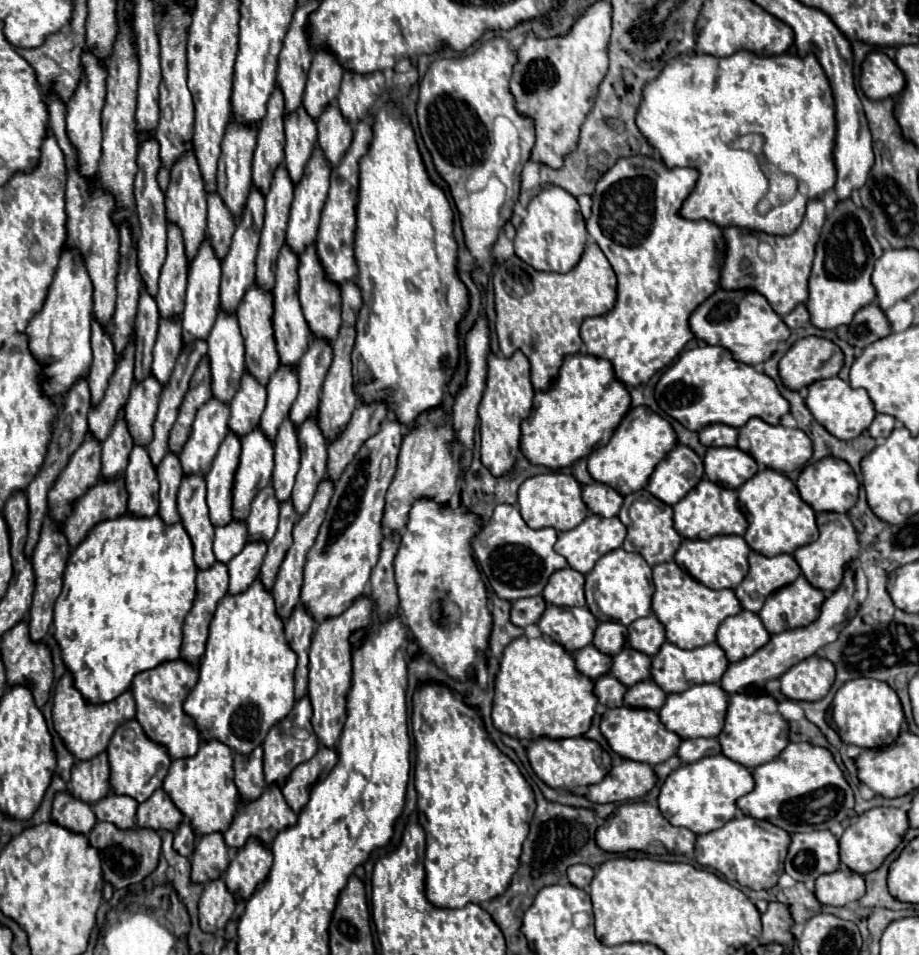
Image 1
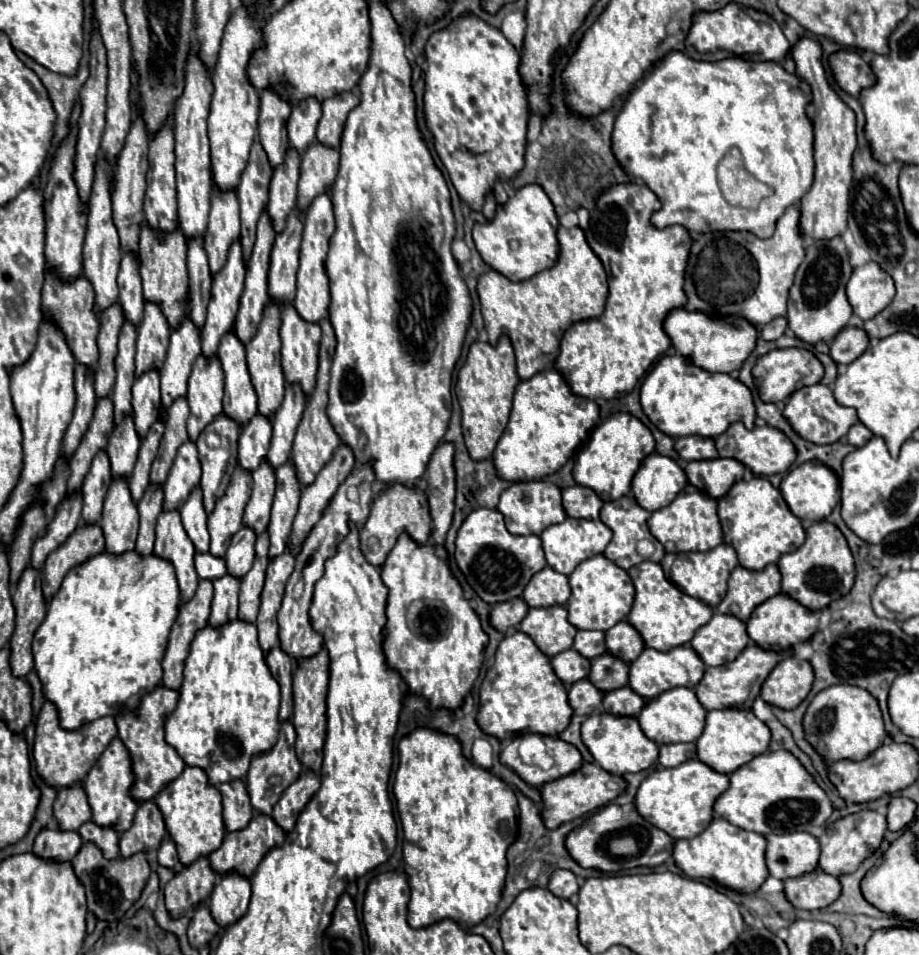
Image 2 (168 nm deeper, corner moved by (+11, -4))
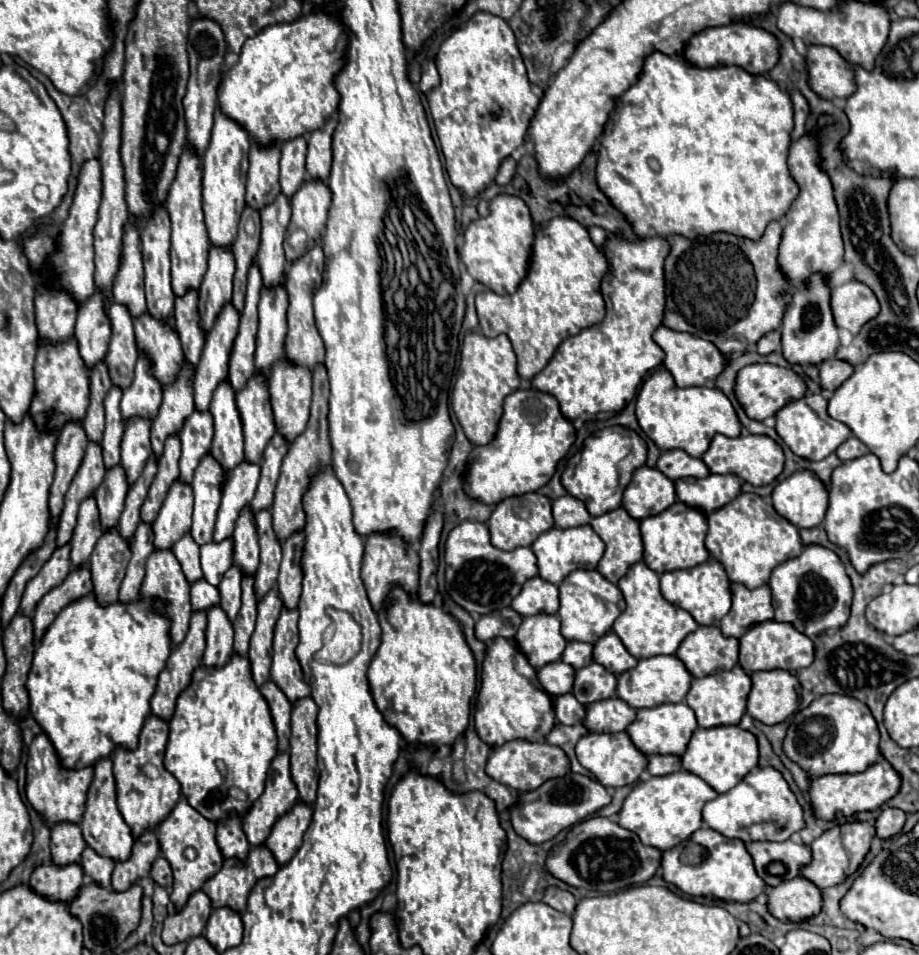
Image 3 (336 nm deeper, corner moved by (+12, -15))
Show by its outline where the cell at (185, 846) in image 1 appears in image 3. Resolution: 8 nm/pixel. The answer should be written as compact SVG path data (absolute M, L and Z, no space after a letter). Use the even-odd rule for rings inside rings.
M158 856L158 860L152 864L152 878L160 884L160 886L164 886L164 888L168 888L172 882L174 882L174 878L172 878L172 868L170 868L170 862L164 858L164 856Z

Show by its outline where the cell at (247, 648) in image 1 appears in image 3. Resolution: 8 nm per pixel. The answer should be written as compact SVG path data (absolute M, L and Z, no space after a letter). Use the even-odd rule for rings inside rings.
M232 652L230 660L222 668L206 668L204 664L200 664L192 674L190 686L178 696L176 714L170 720L164 766L178 778L188 804L196 808L204 818L218 824L226 820L232 810L244 816L252 802L262 794L270 762L278 754L276 746L278 738L274 720L270 716L266 698L260 694L252 678L250 660L248 656Z

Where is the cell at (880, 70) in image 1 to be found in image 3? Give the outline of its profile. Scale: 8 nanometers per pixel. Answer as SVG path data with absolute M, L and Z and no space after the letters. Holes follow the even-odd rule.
M810 46L806 52L808 80L822 98L846 98L854 92L852 66L830 46Z

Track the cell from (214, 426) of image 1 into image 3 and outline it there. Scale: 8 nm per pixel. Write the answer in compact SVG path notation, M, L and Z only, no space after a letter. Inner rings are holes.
M180 478L168 490L168 496L154 520L154 546L156 548L172 548L176 540L180 540L192 524L192 506L194 506L194 492L190 484L182 482Z

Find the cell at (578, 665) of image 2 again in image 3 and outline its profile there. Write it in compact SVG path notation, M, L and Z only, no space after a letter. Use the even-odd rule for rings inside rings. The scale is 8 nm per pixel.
M558 660L552 664L546 664L542 668L538 668L538 682L542 684L542 688L550 694L550 696L562 696L572 692L574 686L574 668L570 668L570 664Z

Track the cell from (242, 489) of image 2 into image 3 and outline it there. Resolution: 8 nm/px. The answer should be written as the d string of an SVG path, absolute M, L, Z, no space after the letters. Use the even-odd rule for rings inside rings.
M222 540L218 544L210 542L204 544L200 548L200 560L202 560L202 570L204 570L204 578L218 586L224 572L232 566L232 556L234 556L234 542L230 540Z

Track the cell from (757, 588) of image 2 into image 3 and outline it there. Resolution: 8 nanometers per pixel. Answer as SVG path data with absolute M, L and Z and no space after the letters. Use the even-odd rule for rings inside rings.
M732 584L732 608L722 618L720 630L724 636L742 638L742 634L760 622L774 618L770 588L764 584L760 588L746 588L744 584Z

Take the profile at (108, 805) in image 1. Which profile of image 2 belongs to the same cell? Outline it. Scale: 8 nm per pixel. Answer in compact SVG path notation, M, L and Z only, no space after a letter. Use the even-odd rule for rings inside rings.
M89 821L89 823L81 825L79 835L83 841L91 841L93 845L97 845L107 859L119 857L119 835L111 827L99 827Z

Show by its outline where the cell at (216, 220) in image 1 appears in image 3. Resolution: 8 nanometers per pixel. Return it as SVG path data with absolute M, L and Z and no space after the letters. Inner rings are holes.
M192 288L190 292L176 296L174 318L184 348L184 358L196 366L206 342L206 332L200 326L200 314L198 314L198 290Z

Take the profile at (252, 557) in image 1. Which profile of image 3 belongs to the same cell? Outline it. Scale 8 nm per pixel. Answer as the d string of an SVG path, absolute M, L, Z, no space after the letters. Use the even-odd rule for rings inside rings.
M216 604L208 608L208 628L206 628L206 652L202 664L222 666L232 654L234 628L226 612Z

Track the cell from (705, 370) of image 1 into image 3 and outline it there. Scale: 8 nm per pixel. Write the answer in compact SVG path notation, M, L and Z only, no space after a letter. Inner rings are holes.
M666 368L652 372L642 384L636 398L636 416L640 428L646 432L648 438L654 440L654 444L660 450L680 448L696 458L700 458L702 452L706 452L714 434L734 438L740 436L742 430L742 424L738 424L738 414L722 390L704 386L678 388L672 374Z

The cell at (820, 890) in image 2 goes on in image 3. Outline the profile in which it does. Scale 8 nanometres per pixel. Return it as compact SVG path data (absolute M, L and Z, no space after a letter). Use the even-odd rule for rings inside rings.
M796 876L770 890L768 910L782 922L808 920L822 910L822 890L804 876Z

